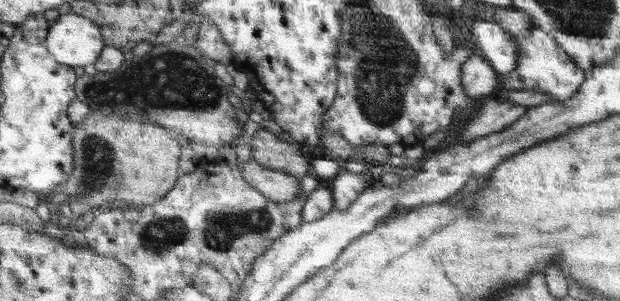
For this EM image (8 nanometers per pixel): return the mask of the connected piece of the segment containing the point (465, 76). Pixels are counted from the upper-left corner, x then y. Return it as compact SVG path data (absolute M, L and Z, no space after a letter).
M473 53L461 67L461 79L459 79L459 89L465 95L471 95L473 99L489 97L495 83L497 73L489 65L487 59L483 59L479 53Z

